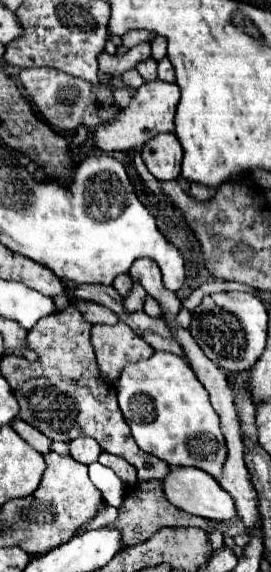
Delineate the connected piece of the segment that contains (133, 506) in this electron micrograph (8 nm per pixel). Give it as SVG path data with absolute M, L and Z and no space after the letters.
M151 480L151 482L137 482L137 486L131 486L127 488L127 494L125 494L125 500L123 500L123 510L119 512L117 520L113 522L113 526L119 526L119 530L123 530L123 544L129 546L129 544L139 544L139 542L145 542L149 540L159 528L163 526L195 526L195 528L203 528L207 534L215 528L223 534L229 534L229 536L237 536L237 534L247 534L247 526L243 524L241 518L233 520L233 522L211 522L207 518L199 518L199 516L193 516L193 514L187 514L179 508L175 508L163 494L161 490L161 482L159 480Z

